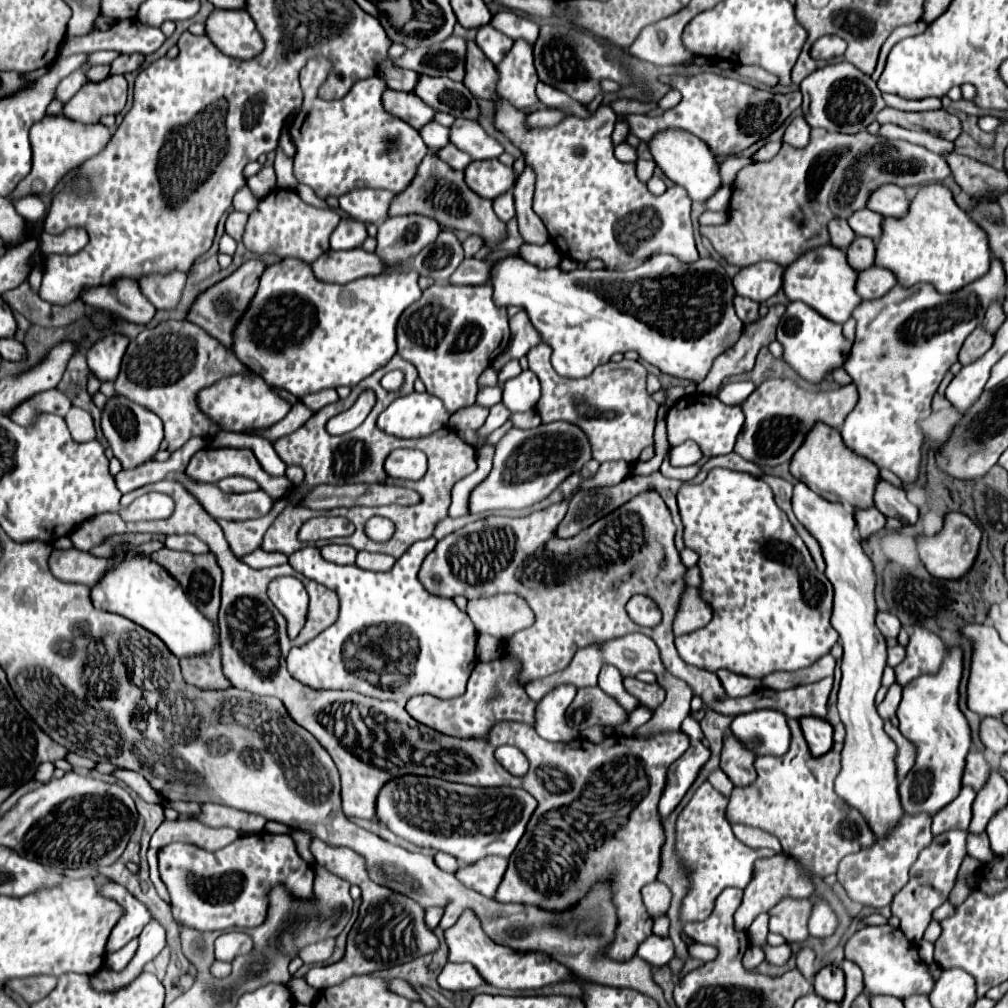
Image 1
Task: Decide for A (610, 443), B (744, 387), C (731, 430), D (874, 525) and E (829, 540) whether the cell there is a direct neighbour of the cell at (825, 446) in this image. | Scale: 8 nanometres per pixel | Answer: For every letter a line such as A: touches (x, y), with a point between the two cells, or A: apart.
A: apart
B: apart
C: apart
D: touches (863, 507)
E: touches (824, 497)

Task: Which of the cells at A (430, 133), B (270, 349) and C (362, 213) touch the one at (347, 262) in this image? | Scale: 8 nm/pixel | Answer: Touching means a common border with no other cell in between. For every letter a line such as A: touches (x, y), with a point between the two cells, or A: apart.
A: apart
B: touches (347, 282)
C: apart

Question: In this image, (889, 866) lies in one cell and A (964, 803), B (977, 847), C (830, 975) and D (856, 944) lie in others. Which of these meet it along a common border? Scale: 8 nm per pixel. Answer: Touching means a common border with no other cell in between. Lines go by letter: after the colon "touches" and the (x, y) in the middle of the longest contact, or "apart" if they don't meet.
A: touches (931, 826)
B: apart
C: apart
D: apart

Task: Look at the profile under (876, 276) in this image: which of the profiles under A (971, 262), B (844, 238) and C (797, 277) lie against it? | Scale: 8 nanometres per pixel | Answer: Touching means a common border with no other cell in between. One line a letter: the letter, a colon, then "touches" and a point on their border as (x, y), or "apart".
A: touches (888, 270)
B: apart
C: touches (855, 287)

